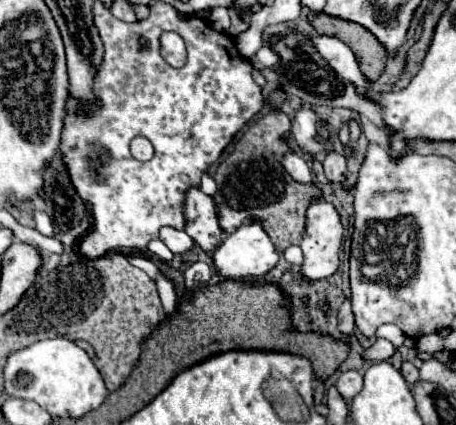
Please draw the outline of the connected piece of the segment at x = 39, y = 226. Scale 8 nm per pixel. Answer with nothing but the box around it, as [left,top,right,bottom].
[33,211,53,237]

